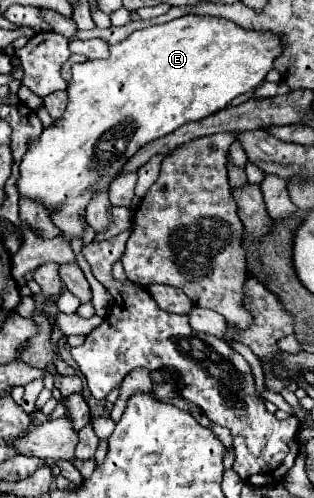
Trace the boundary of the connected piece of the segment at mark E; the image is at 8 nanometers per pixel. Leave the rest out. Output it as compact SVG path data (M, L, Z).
M182 16L162 26L148 26L132 32L124 42L110 46L110 58L74 64L66 112L60 120L52 122L52 126L44 128L38 138L28 142L28 150L20 162L20 178L16 182L20 196L44 204L66 242L82 238L86 232L86 206L94 192L108 190L130 156L182 124L226 108L236 96L262 84L280 52L280 40L270 32L248 32L234 22L212 16Z

